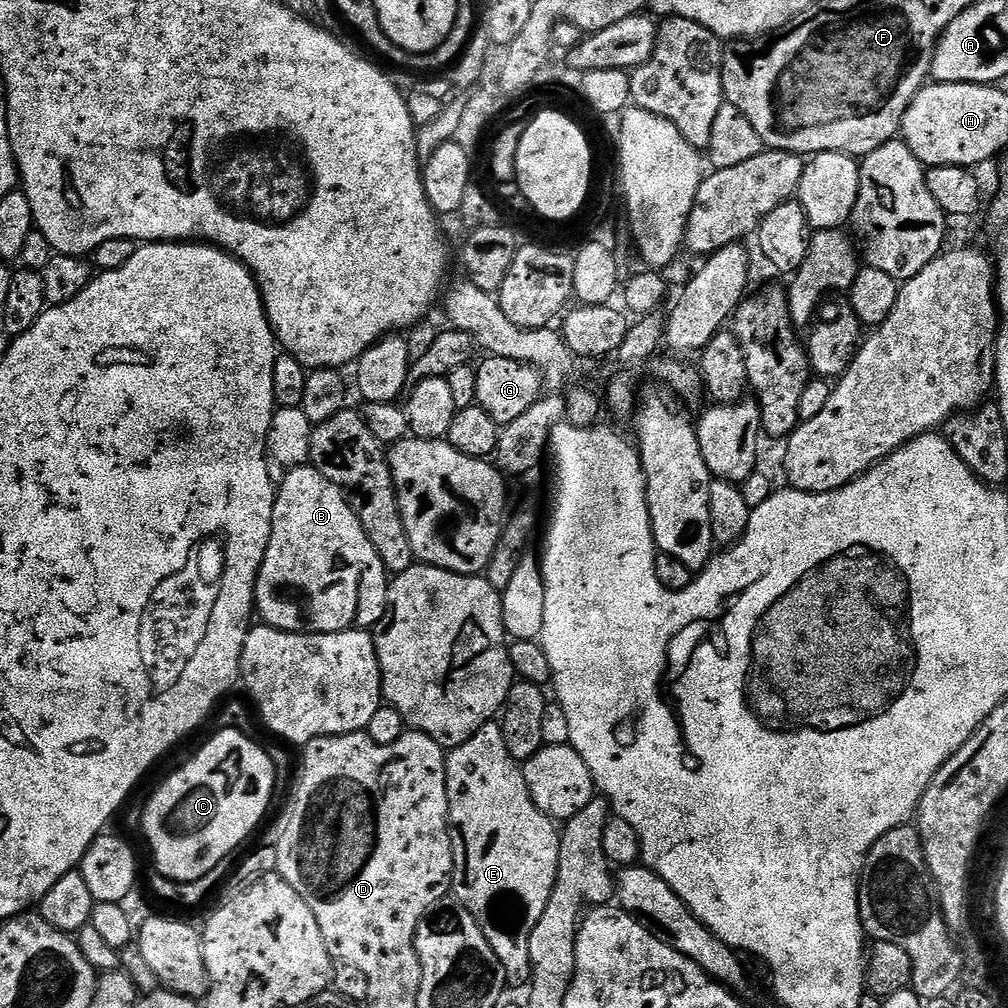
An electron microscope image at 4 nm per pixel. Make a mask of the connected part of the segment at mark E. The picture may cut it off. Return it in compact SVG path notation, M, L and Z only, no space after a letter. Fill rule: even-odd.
M499 723L482 726L478 734L447 753L446 790L448 826L452 833L454 854L451 891L455 899L470 910L486 942L490 942L494 954L498 954L507 987L523 989L532 979L530 934L534 934L534 926L538 926L542 913L546 911L546 902L550 902L558 874L560 828L557 821L551 820L542 814L542 810L538 810L538 806L534 806L521 761L506 750L506 738L502 738Z

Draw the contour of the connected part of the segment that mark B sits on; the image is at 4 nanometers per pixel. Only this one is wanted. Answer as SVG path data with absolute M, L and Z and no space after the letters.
M305 466L294 468L283 473L284 481L279 481L276 489L276 501L274 502L274 514L272 515L272 529L270 530L270 542L266 546L266 558L262 562L262 570L258 574L256 583L255 611L258 613L265 625L269 628L277 628L283 632L351 632L353 630L372 630L376 623L384 616L388 609L388 585L390 583L389 573L384 570L382 558L378 558L378 550L366 538L366 530L362 530L362 522L354 514L354 510L348 504L343 492L330 478L323 476L317 468Z

